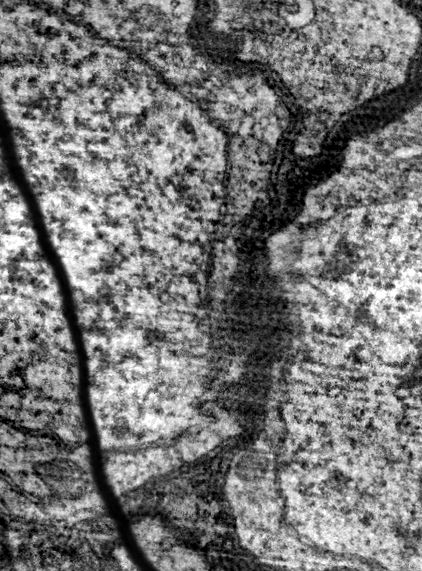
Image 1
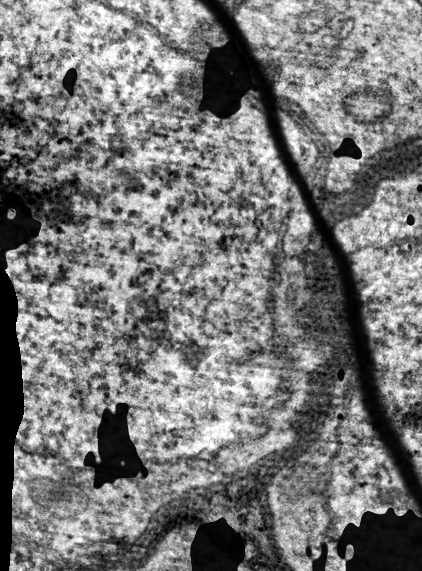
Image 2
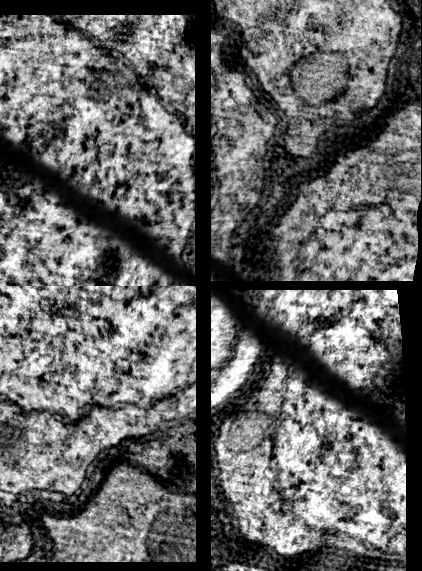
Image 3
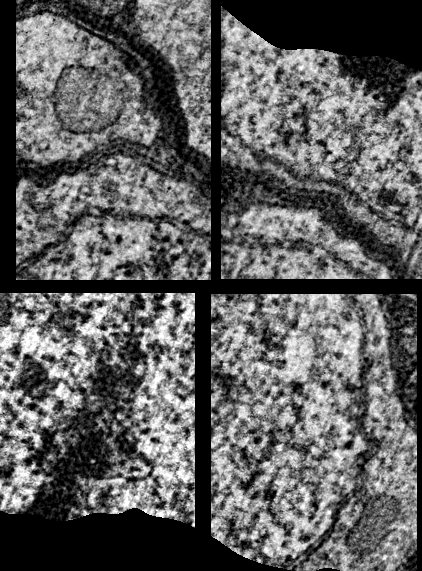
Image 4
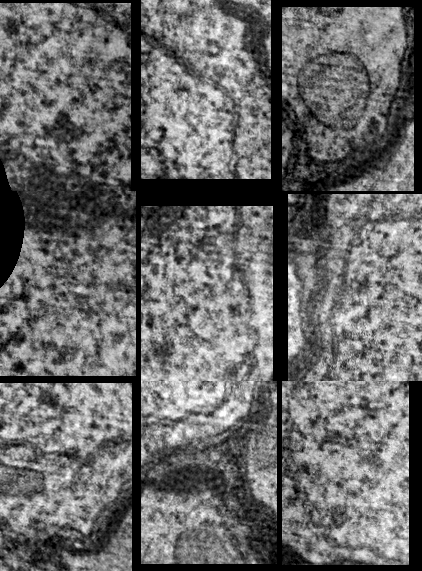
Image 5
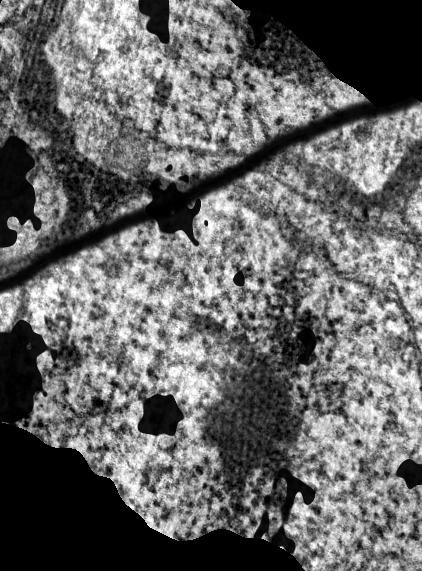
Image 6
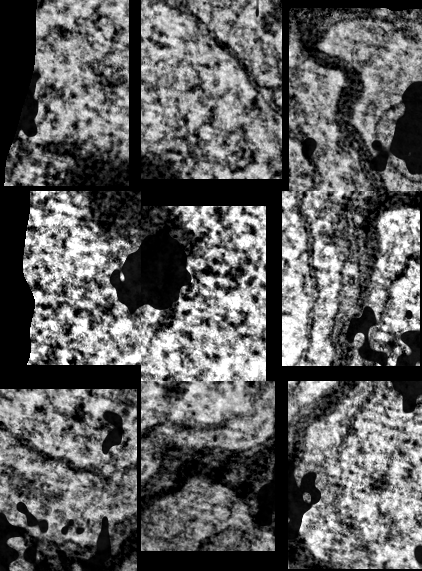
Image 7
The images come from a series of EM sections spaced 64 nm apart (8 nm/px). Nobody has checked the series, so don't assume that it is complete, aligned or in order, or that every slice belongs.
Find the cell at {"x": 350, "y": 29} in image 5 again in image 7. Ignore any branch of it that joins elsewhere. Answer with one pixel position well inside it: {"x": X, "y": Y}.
{"x": 399, "y": 62}

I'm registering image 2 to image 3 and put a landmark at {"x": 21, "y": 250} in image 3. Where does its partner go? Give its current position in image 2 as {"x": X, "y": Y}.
{"x": 71, "y": 290}

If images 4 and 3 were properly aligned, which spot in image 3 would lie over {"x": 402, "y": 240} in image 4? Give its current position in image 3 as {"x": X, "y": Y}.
{"x": 272, "y": 390}

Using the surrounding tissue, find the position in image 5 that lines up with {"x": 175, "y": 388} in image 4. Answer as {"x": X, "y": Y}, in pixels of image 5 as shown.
{"x": 101, "y": 258}

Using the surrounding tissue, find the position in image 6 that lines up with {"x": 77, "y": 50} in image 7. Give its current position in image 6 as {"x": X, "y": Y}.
{"x": 369, "y": 542}

